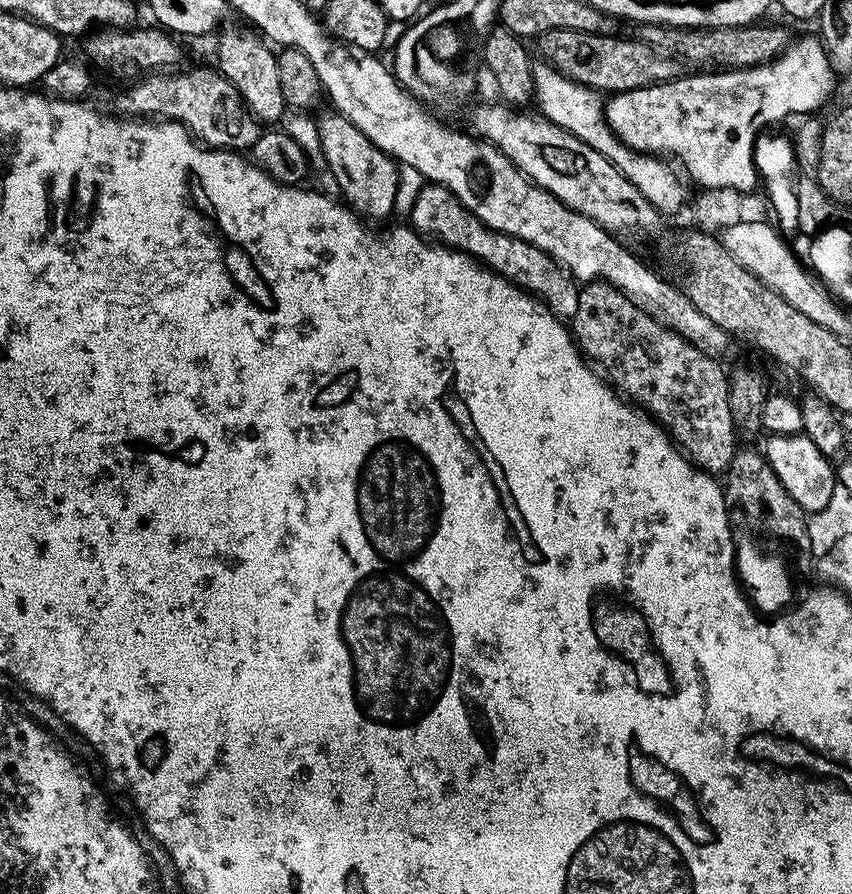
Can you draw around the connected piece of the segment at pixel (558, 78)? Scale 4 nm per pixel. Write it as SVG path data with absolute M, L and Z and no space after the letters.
M543 62L537 63L533 69L534 86L536 87L534 98L539 104L539 111L550 122L562 126L570 134L582 138L586 146L594 146L598 154L610 161L628 181L662 214L675 214L686 203L690 194L684 189L682 181L676 177L676 172L671 168L667 159L653 156L647 152L636 152L618 139L608 124L606 115L606 100L595 88L587 88L578 82L566 79L562 73L552 65Z

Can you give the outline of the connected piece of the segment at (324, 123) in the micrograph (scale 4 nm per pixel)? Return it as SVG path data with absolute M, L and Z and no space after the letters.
M327 111L316 120L321 140L320 155L323 162L328 163L328 168L340 187L339 195L347 201L353 212L369 221L384 220L388 215L392 216L399 182L397 161L374 146L374 142L370 142L370 138L366 138L366 134L362 134L362 130L358 130L358 126L354 126L354 122L347 120L342 113Z

